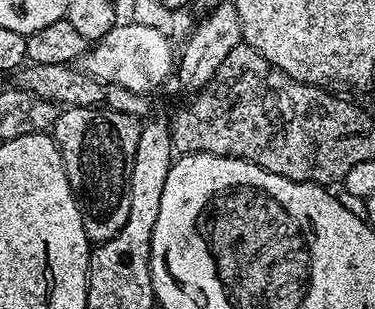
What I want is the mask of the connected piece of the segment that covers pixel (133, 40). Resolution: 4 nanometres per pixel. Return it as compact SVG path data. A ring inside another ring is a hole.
M119 22L103 39L96 41L81 57L79 64L89 76L106 86L118 84L129 92L153 92L175 72L175 48L170 37L132 22Z

